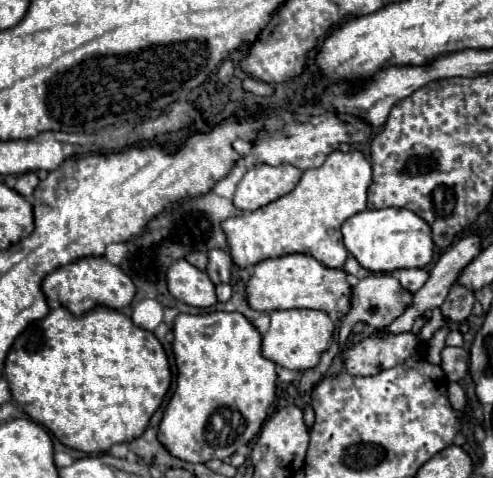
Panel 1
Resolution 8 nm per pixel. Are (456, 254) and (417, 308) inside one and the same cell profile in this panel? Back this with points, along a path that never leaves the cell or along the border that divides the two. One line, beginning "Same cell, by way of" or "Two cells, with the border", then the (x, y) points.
Same cell, by way of (440, 283)

